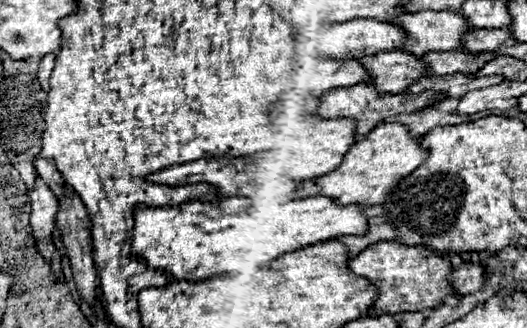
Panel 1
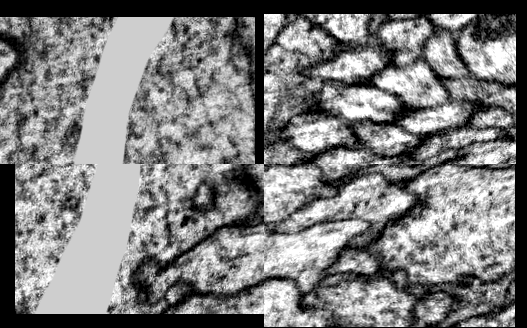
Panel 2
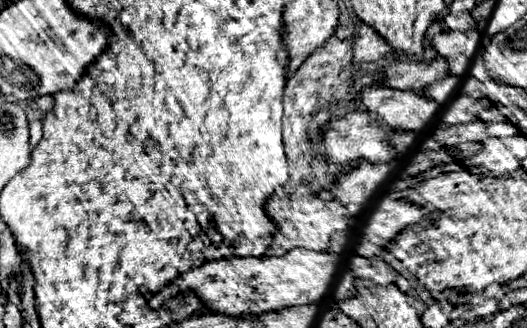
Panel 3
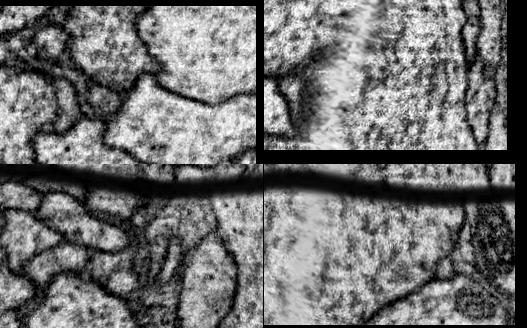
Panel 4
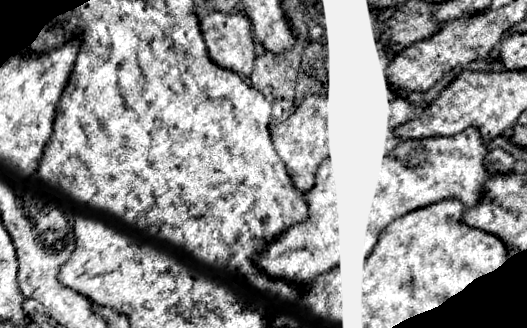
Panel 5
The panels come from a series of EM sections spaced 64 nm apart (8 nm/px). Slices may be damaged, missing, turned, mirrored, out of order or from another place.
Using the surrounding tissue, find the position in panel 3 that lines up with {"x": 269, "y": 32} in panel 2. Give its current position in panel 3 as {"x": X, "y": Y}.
{"x": 323, "y": 25}

